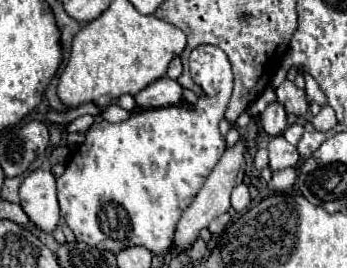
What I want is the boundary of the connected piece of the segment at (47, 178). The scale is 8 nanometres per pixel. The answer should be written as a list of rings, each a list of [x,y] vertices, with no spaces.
[[[33,170],[19,188],[21,208],[29,220],[43,232],[53,232],[59,224],[59,204],[55,194],[55,176],[49,170]]]

